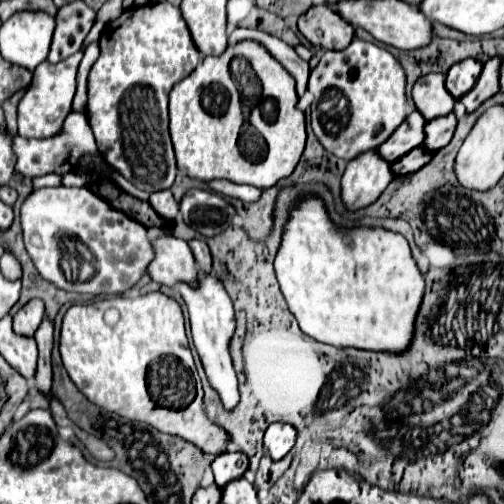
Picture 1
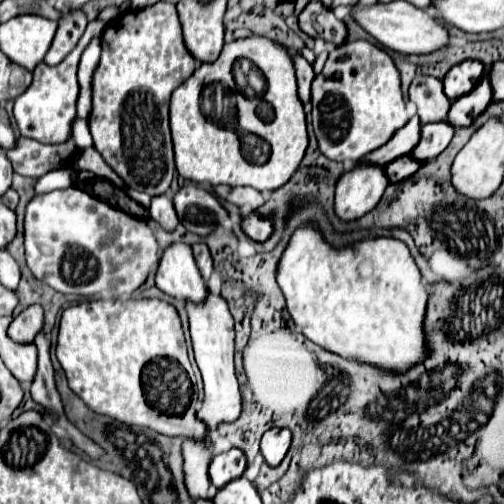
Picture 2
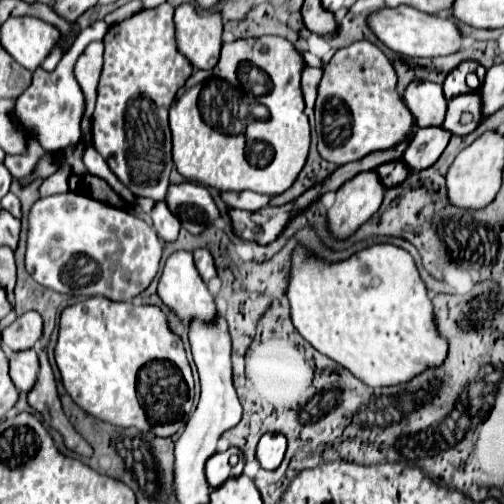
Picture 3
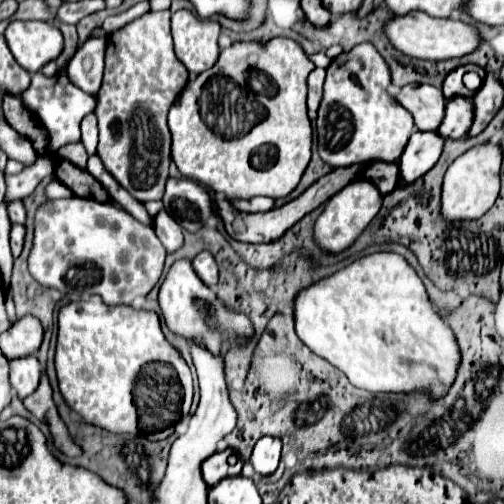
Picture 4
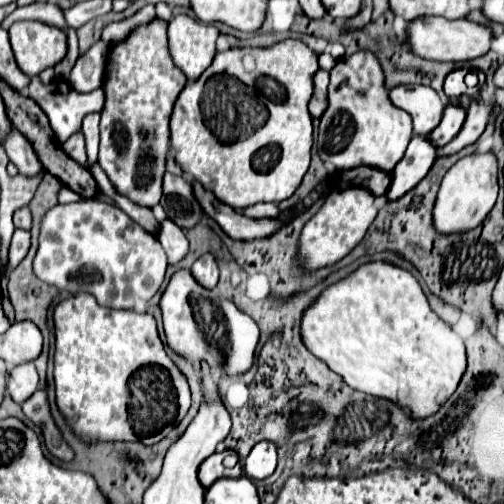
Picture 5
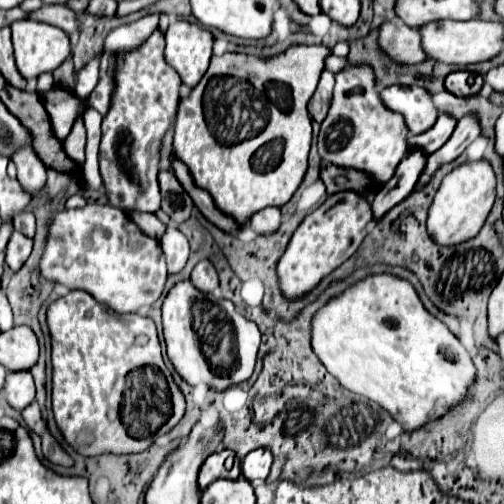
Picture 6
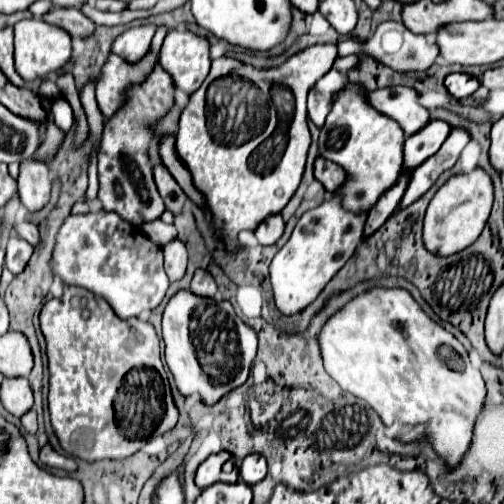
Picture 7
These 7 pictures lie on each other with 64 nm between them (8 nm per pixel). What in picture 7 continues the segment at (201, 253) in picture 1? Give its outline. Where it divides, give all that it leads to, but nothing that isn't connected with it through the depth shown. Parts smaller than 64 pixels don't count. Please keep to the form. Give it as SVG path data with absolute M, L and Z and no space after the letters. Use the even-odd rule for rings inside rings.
M198 270L194 280L192 280L192 286L190 290L196 294L196 296L204 296L204 298L212 298L216 294L216 282L214 278L206 272L206 270Z

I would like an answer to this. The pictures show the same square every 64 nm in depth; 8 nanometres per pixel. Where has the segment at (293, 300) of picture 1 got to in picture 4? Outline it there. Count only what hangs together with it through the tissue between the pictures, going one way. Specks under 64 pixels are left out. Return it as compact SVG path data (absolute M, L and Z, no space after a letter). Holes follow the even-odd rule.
M376 252L372 256L364 256L356 262L352 262L348 268L344 268L342 272L336 272L332 278L324 278L320 280L318 284L310 286L308 290L304 290L298 298L296 298L296 334L298 338L320 358L328 360L334 368L338 368L340 372L346 374L346 378L356 386L356 388L362 388L362 390L368 390L368 392L394 392L394 394L412 394L412 392L420 392L424 396L430 396L430 398L440 398L444 396L444 392L448 392L448 388L454 384L454 378L456 378L456 372L460 368L460 348L458 348L458 342L456 342L456 336L452 332L452 328L448 326L448 322L438 314L434 312L434 306L432 302L428 300L428 294L426 294L426 288L422 284L422 280L418 278L418 274L414 272L414 268L398 254L390 254L390 252Z

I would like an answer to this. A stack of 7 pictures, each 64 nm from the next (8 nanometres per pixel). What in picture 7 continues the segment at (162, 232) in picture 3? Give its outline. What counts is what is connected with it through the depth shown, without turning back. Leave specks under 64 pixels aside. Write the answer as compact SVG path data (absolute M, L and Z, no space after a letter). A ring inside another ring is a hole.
M174 240L164 248L164 270L170 282L176 282L184 276L186 260L188 260L188 252L180 240Z

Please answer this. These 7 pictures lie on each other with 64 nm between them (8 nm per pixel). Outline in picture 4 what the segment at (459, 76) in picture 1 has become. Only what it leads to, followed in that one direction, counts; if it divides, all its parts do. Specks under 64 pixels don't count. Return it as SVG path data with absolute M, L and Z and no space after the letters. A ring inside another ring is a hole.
M460 66L460 68L456 68L456 70L452 70L448 76L446 76L446 80L444 80L444 96L446 96L446 100L450 100L450 98L456 98L456 96L470 96L472 92L464 86L464 82L462 82L462 76L468 72L468 70L474 70L474 72L478 72L480 76L484 76L484 70L480 70L478 66Z

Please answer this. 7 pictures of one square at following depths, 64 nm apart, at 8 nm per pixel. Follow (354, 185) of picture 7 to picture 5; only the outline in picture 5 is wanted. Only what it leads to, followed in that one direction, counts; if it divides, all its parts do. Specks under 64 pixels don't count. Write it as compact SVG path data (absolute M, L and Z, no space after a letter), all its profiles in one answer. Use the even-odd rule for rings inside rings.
M360 50L338 60L330 72L328 102L318 132L318 154L322 162L332 168L370 166L382 172L392 172L412 140L412 120L388 100L384 74L372 52Z

